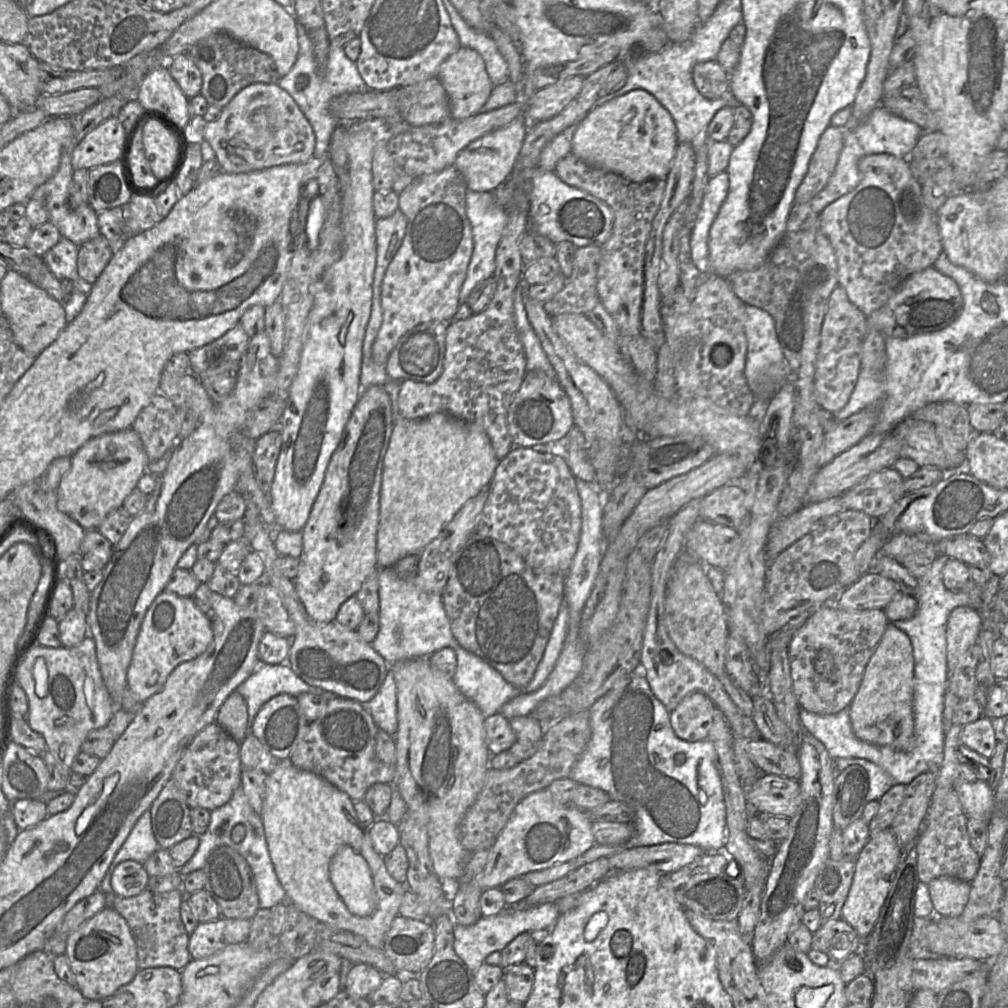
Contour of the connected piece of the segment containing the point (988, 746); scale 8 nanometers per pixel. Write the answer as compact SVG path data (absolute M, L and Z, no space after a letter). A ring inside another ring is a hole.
M982 716L962 727L960 740L990 760L999 740L999 732L988 716Z

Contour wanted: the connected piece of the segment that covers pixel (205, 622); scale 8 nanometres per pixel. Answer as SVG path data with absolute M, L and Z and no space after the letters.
M163 591L148 608L141 623L127 670L127 683L133 696L145 702L164 687L170 673L181 663L192 660L206 651L213 641L210 618L201 612L191 597Z

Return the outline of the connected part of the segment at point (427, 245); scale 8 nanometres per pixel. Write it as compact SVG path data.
M453 165L420 177L398 194L399 209L407 218L407 228L381 284L383 319L372 346L374 362L385 364L398 340L417 325L431 321L453 321L474 250L472 227L466 213L467 190L463 176Z

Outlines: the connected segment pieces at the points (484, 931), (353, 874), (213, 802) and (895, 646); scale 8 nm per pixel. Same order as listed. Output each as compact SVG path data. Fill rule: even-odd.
M547 902L528 908L516 908L507 905L498 914L482 916L473 925L464 926L454 923L453 948L474 975L489 954L495 951L501 952L515 937L523 932L552 928L559 916L560 912L554 902Z
M288 759L279 761L265 779L265 798L261 812L271 861L285 890L286 901L319 922L363 936L369 945L383 948L386 934L396 916L406 883L396 881L378 854L369 827L358 821L354 801L319 775L295 767Z
M215 721L194 737L177 762L171 779L190 809L204 808L212 811L225 805L241 786L241 771L240 742Z
M889 623L870 657L849 705L856 737L867 743L910 751L915 743L913 716L914 656L909 636Z

